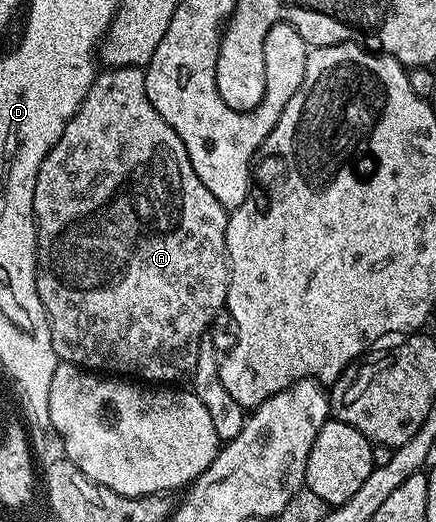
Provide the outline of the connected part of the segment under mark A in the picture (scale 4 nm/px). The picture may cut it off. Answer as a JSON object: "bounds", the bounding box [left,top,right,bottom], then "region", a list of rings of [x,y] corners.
{"bounds":[34,67,230,385],"region":[[[112,67],[99,70],[94,76],[94,83],[84,97],[81,109],[75,113],[72,121],[68,121],[68,125],[64,129],[60,141],[56,141],[56,145],[50,150],[48,157],[44,157],[44,161],[40,165],[40,173],[36,177],[36,193],[34,194],[34,224],[38,227],[38,272],[36,273],[36,289],[40,293],[40,301],[44,305],[46,316],[50,322],[52,349],[58,354],[59,360],[64,363],[74,363],[83,369],[97,369],[99,372],[113,373],[118,377],[133,377],[135,380],[145,381],[150,385],[174,385],[179,382],[177,379],[182,379],[185,375],[186,378],[193,376],[194,370],[196,369],[196,357],[198,356],[198,343],[207,334],[206,330],[209,329],[210,322],[218,314],[223,314],[226,306],[226,290],[228,289],[228,281],[230,280],[230,261],[226,258],[227,218],[227,208],[222,207],[220,201],[216,201],[216,197],[212,197],[212,193],[208,193],[204,181],[200,181],[200,177],[196,177],[196,173],[192,169],[192,161],[188,161],[188,153],[184,149],[184,141],[180,141],[180,137],[176,137],[172,125],[168,125],[168,121],[164,121],[164,117],[160,117],[160,113],[156,113],[152,101],[148,101],[145,70],[141,67]]]}

